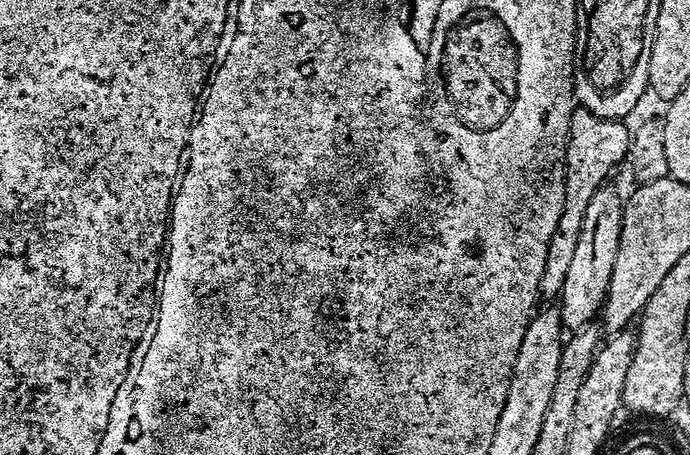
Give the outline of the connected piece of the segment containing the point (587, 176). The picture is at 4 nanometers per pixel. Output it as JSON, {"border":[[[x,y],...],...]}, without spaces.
{"border":[[[583,106],[573,107],[572,115],[567,117],[568,135],[566,151],[562,159],[566,165],[568,177],[562,184],[564,205],[559,212],[558,226],[554,230],[554,238],[550,238],[550,250],[546,250],[546,264],[539,269],[540,296],[552,302],[559,297],[562,282],[566,282],[566,273],[578,243],[578,234],[582,230],[582,218],[586,214],[586,206],[590,206],[590,198],[605,187],[604,179],[612,172],[612,167],[630,152],[630,128],[620,120],[607,120],[595,116],[590,109]]]}

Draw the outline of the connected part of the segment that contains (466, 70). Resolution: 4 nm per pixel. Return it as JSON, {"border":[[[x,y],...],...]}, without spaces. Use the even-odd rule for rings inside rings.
{"border":[[[468,8],[468,12],[464,12],[456,24],[448,24],[448,32],[444,32],[444,52],[440,52],[440,80],[444,80],[444,84],[468,84],[468,88],[460,88],[460,96],[468,92],[468,96],[479,98],[476,102],[468,103],[471,115],[461,113],[462,126],[473,128],[478,125],[485,129],[499,124],[502,115],[500,104],[507,105],[510,100],[512,51],[510,30],[506,30],[496,8]]]}

